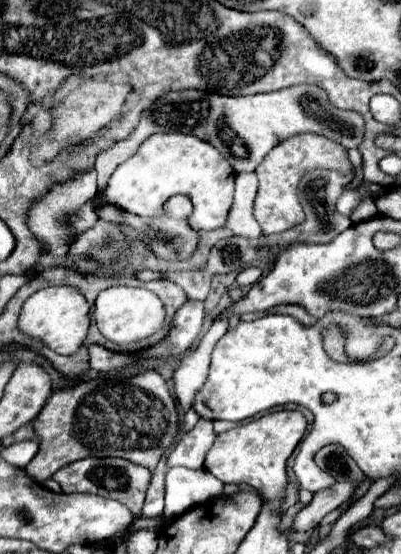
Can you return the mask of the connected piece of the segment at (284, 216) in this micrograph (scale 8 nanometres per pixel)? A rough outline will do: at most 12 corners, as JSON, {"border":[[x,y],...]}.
{"border":[[315,133],[281,141],[257,167],[255,217],[265,235],[305,221],[303,173],[349,173],[339,143]]}

